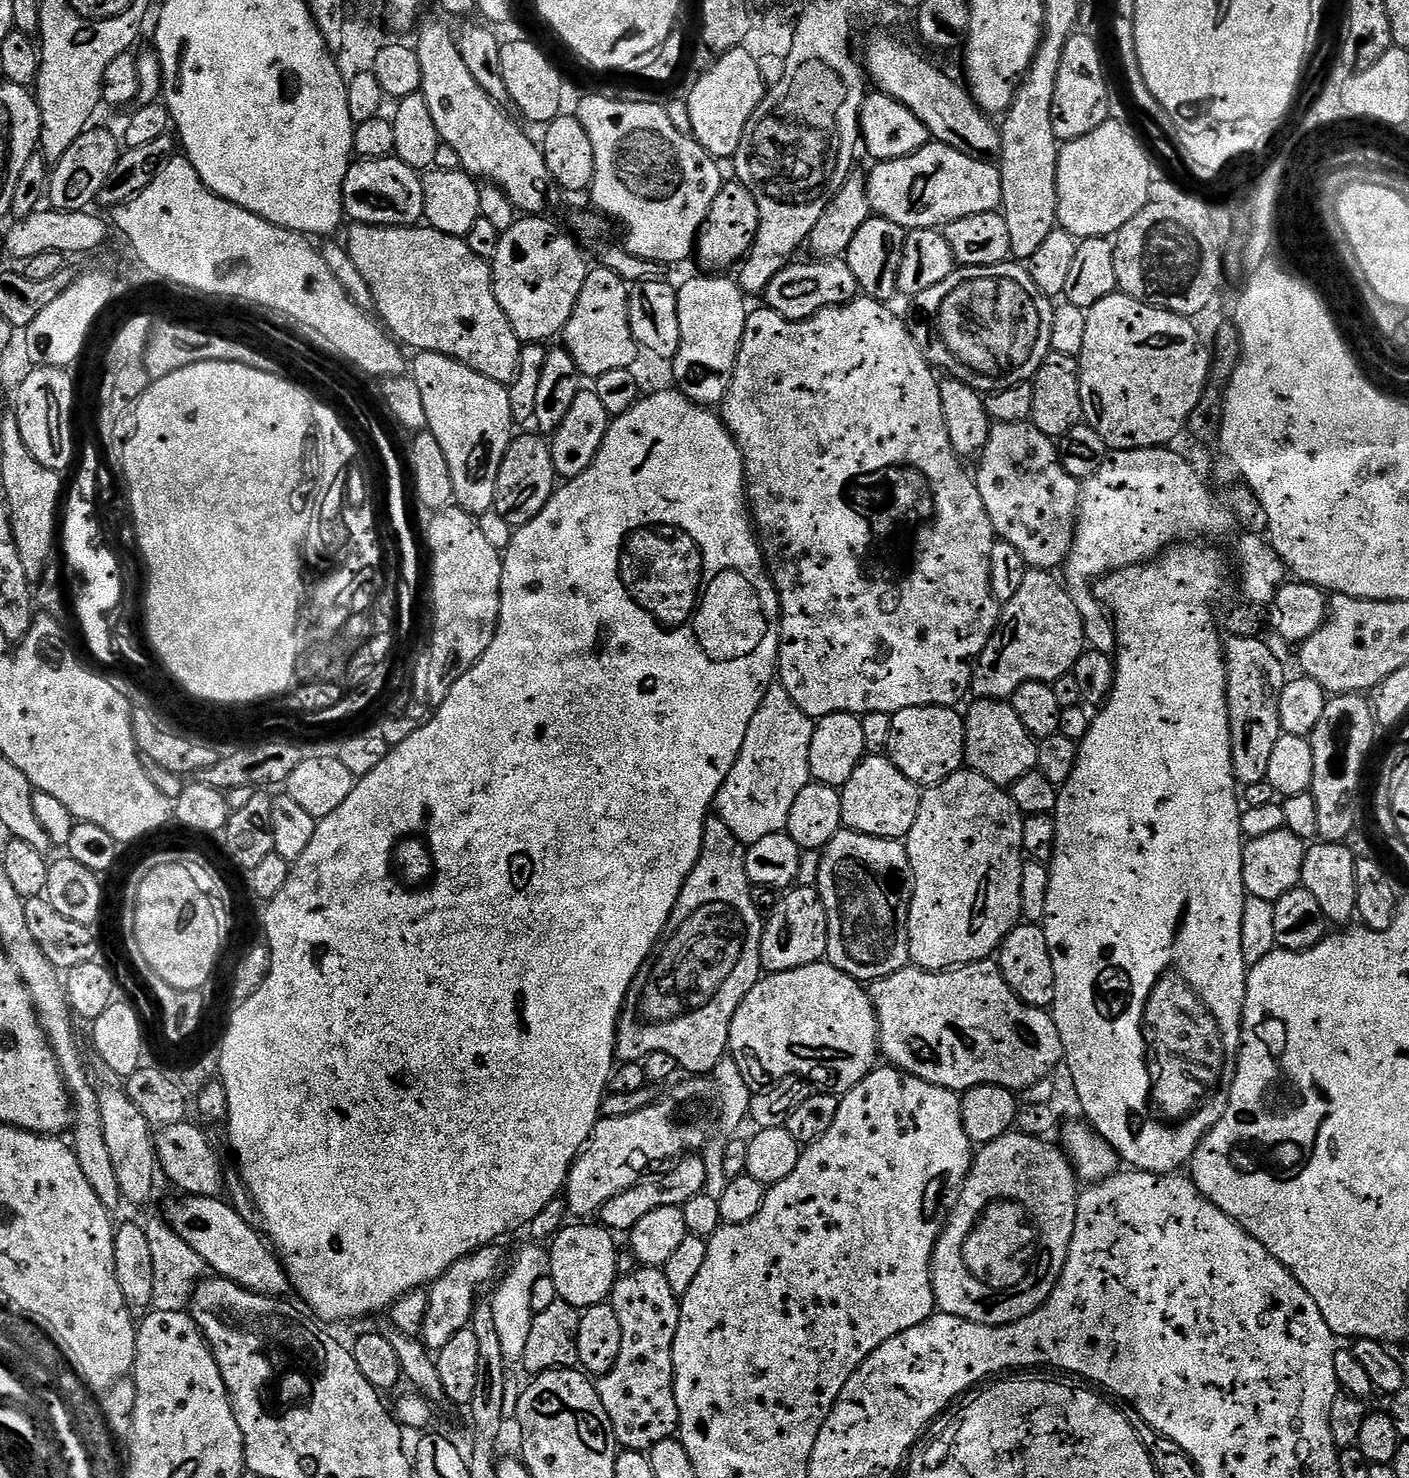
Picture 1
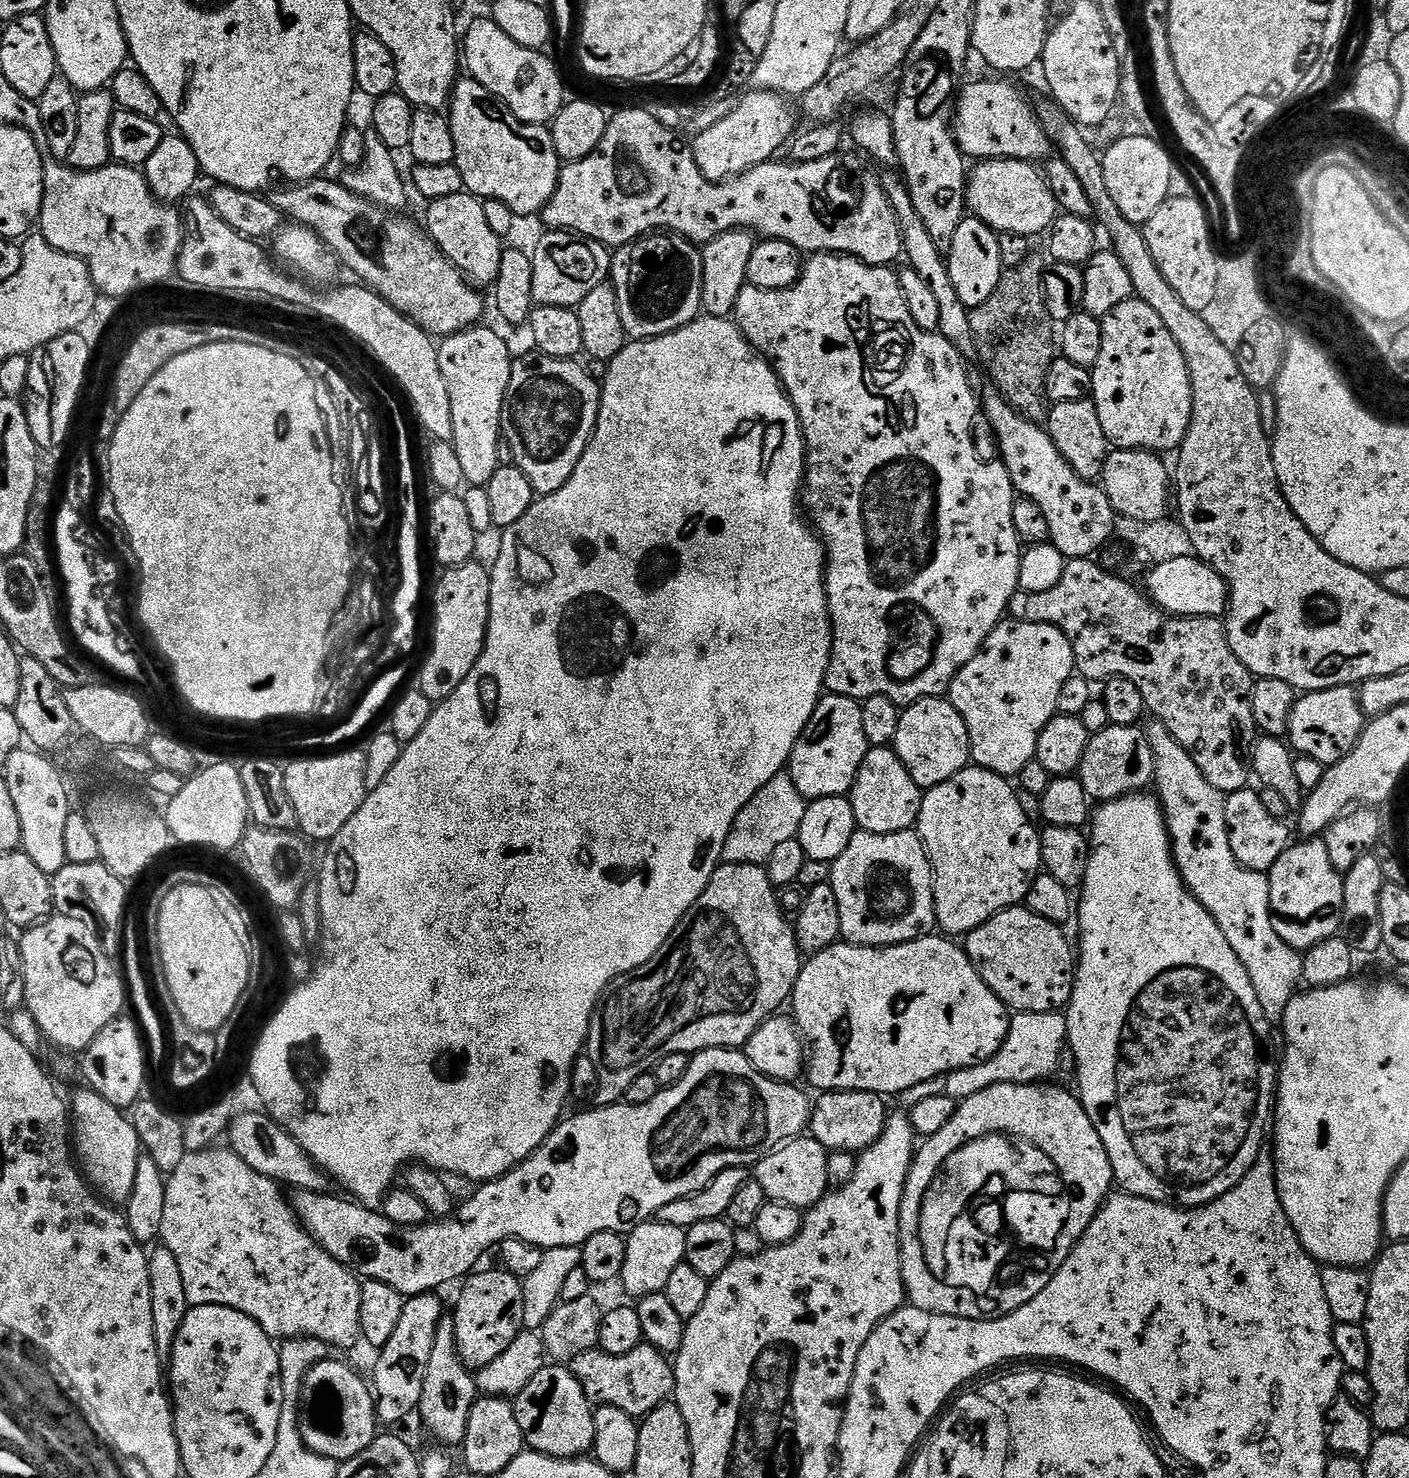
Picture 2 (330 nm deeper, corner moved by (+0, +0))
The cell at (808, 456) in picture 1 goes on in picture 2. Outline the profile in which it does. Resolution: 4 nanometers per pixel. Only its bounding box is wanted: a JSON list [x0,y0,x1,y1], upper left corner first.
[734,254,1022,706]

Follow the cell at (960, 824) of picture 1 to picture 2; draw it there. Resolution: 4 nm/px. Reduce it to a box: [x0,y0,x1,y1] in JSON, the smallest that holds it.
[914,766,1041,937]

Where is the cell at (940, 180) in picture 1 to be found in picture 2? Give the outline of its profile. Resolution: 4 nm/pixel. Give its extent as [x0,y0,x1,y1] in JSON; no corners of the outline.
[966,160,1058,238]

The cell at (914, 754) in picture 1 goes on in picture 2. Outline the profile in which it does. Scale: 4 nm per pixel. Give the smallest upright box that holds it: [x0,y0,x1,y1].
[894,696,972,790]

